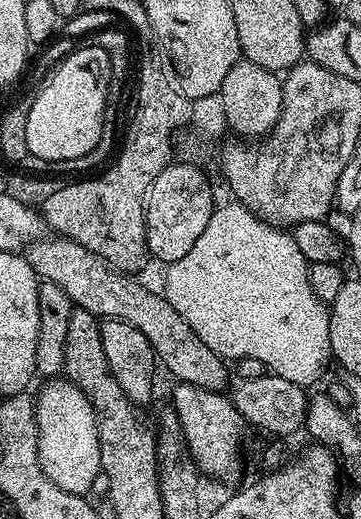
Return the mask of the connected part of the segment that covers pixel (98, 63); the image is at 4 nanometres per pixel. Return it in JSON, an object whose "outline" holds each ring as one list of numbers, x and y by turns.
{"outline":[[79,45,59,61,26,110,29,157,57,164,92,152,101,138,110,78,110,58,104,48]]}

